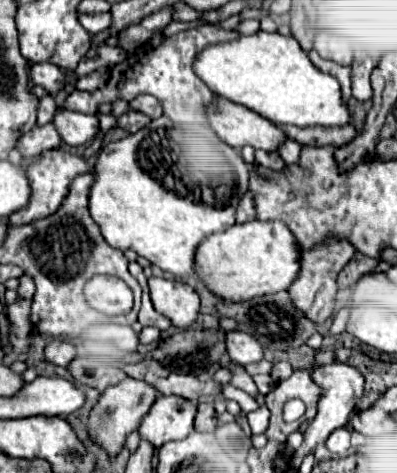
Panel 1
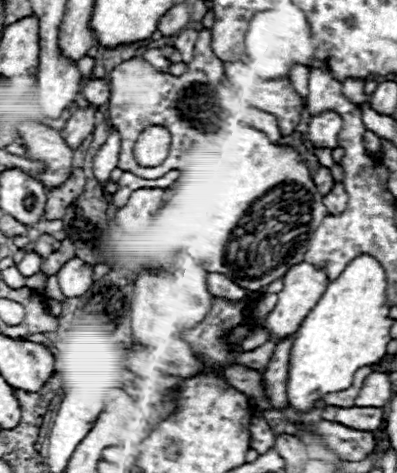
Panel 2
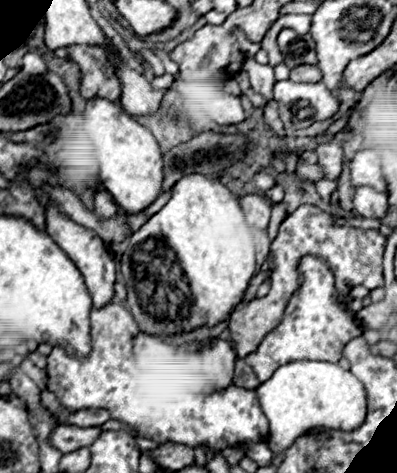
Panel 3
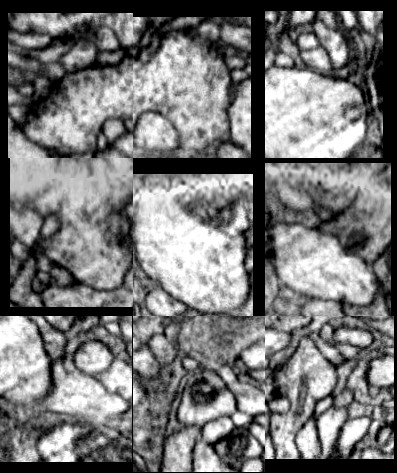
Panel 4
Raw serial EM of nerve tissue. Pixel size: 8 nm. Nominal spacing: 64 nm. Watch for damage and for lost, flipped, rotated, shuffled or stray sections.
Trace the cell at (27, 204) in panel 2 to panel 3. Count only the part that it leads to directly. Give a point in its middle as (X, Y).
(301, 104)

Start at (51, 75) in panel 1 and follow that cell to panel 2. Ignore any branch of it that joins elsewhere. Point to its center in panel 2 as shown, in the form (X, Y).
(384, 100)

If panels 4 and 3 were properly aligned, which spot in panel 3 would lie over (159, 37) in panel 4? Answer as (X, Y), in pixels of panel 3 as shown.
(85, 421)

